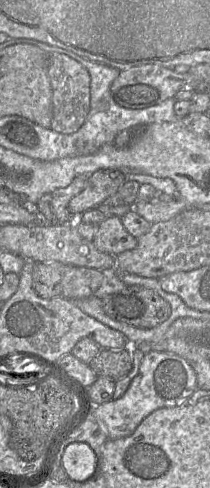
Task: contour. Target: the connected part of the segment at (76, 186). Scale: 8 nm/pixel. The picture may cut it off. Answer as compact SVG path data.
M80 174L64 188L43 195L33 207L44 223L51 225L68 224L72 214L68 210L68 204L72 198L81 193L88 181L90 174Z

